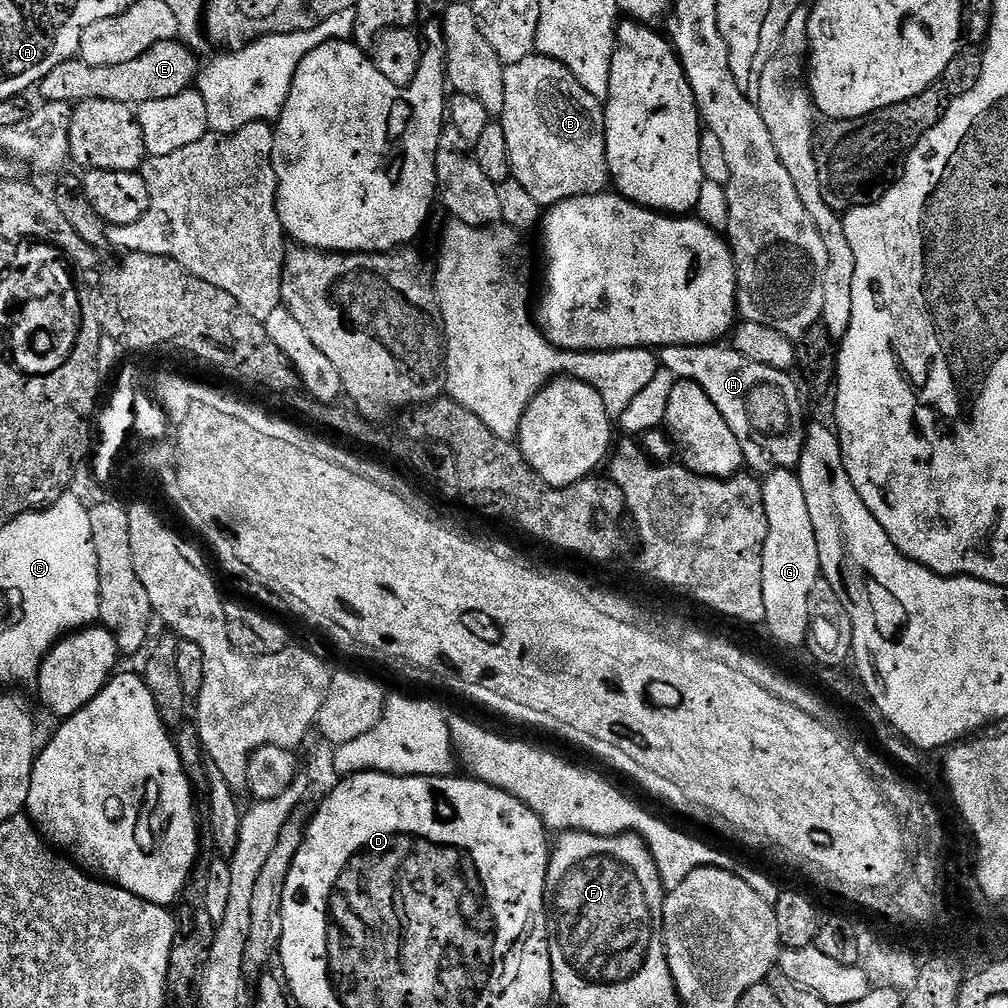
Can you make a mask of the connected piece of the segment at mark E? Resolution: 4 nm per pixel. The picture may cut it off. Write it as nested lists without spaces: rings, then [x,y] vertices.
[[[179,39],[158,42],[158,46],[150,46],[146,54],[118,66],[90,66],[79,58],[62,62],[54,73],[55,99],[60,102],[109,100],[139,106],[146,102],[158,102],[158,98],[174,98],[189,91],[198,80],[196,56],[180,43]]]

